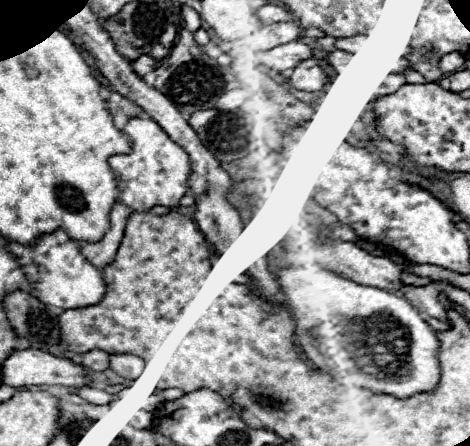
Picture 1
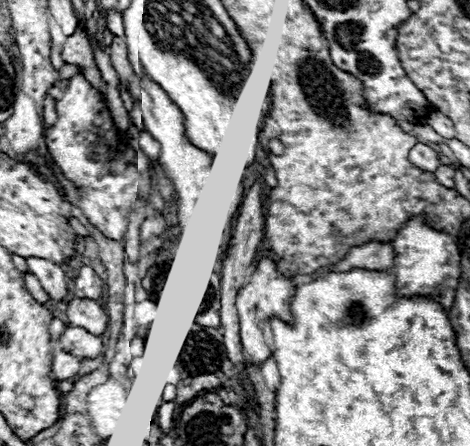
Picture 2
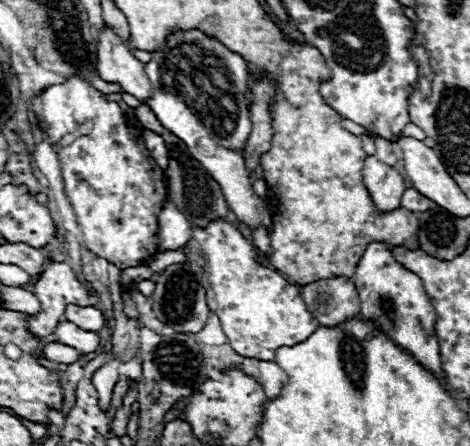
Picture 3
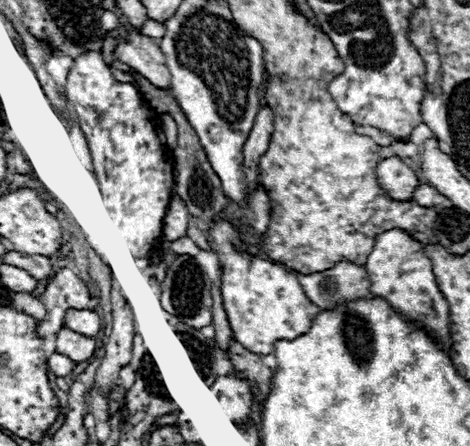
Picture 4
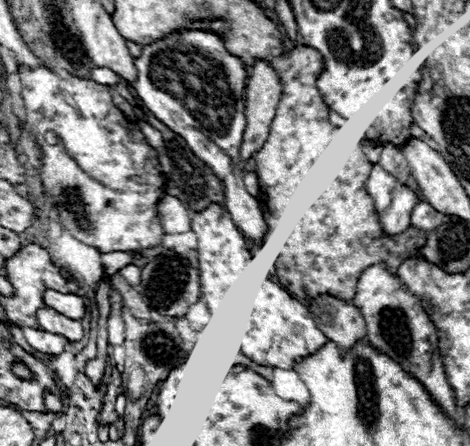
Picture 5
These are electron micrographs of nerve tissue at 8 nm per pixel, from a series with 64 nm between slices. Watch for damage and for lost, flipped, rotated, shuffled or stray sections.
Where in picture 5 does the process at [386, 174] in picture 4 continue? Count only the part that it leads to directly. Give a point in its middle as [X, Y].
[395, 202]

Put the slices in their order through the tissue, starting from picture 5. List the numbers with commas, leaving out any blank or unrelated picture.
5, 3, 4, 1, 2

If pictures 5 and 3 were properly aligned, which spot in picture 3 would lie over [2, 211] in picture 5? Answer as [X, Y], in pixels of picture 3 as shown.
[16, 224]

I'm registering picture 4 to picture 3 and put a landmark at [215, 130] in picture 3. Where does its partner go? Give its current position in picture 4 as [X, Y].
[222, 118]

